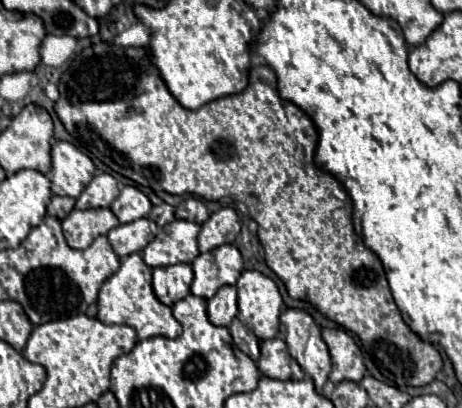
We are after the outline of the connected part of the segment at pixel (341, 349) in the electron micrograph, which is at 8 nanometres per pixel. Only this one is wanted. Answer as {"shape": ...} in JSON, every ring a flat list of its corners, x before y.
{"shape":[[326,328,322,330,322,338,332,358,330,380,334,384,344,382,344,380,360,382,366,374,366,366,364,366,362,352,352,340,352,336,342,328]]}

